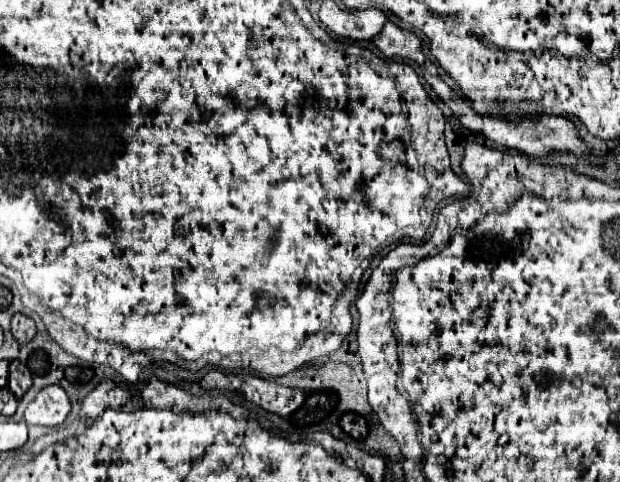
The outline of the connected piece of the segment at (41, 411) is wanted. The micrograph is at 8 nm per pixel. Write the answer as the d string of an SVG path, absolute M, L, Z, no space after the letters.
M61 386L43 388L25 410L27 424L57 426L63 424L71 410L71 402Z

